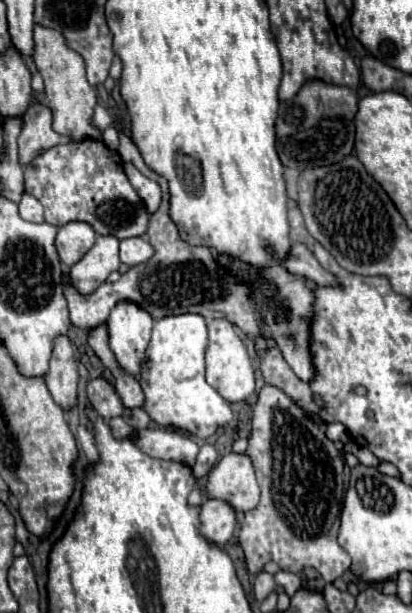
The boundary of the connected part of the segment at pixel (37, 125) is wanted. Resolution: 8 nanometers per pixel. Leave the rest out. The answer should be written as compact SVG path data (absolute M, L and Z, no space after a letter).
M31 104L27 108L19 134L19 162L23 166L39 156L39 152L67 142L71 142L69 136L61 136L51 128L51 110L47 106Z

